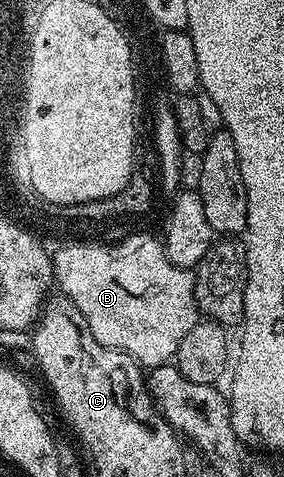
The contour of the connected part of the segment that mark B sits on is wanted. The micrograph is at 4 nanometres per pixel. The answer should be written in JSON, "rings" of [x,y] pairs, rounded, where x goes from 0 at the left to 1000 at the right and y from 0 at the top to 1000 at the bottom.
{"rings":[[[482,491],[475,501],[461,503],[461,512],[447,512],[447,520],[408,520],[398,507],[373,507],[373,512],[222,512],[197,528],[187,528],[180,558],[187,587],[201,604],[208,595],[204,610],[250,627],[257,642],[271,642],[271,650],[285,650],[306,677],[306,690],[320,694],[327,709],[342,709],[342,717],[356,717],[356,725],[408,730],[419,738],[447,740],[451,746],[472,751],[479,763],[507,774],[556,771],[567,763],[613,757],[623,725],[637,725],[637,709],[651,709],[651,700],[665,700],[665,692],[680,692],[680,683],[704,677],[708,656],[687,631],[683,568],[669,562],[620,562],[613,553],[602,553],[570,509],[539,495]]]}

